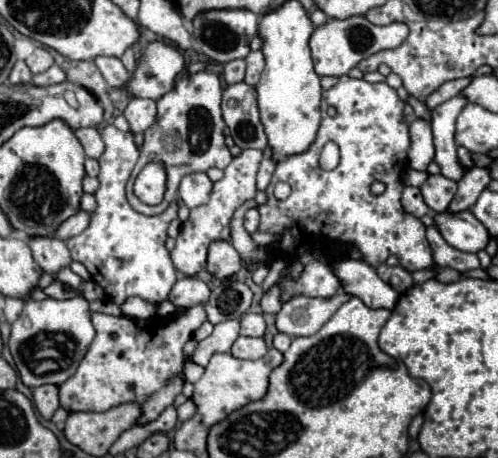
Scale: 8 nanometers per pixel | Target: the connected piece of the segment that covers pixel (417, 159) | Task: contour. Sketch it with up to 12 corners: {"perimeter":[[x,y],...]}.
{"perimeter":[[409,123],[409,165],[425,171],[433,159],[431,123]]}

